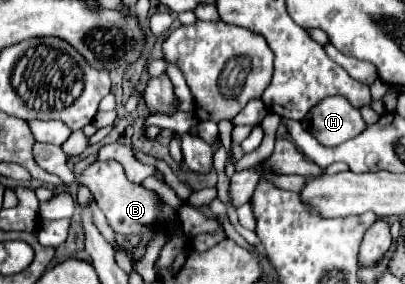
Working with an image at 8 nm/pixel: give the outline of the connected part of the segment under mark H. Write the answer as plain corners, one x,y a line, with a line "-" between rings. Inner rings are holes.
327,97
327,101
321,101
301,123
325,147
337,147
337,145
353,139
367,127
361,113
357,109
351,109
351,105
347,105
347,101
343,101
343,97

